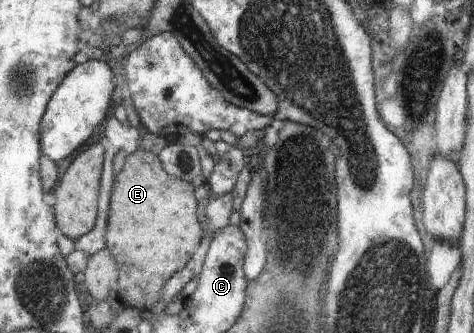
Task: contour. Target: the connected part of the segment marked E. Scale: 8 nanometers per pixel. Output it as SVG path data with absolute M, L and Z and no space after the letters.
M140 148L127 154L123 169L113 180L105 244L119 270L116 292L130 305L141 305L149 311L163 298L162 291L167 280L176 271L189 266L203 235L202 224L196 217L200 203L200 200L194 197L192 183L170 176L152 151Z

